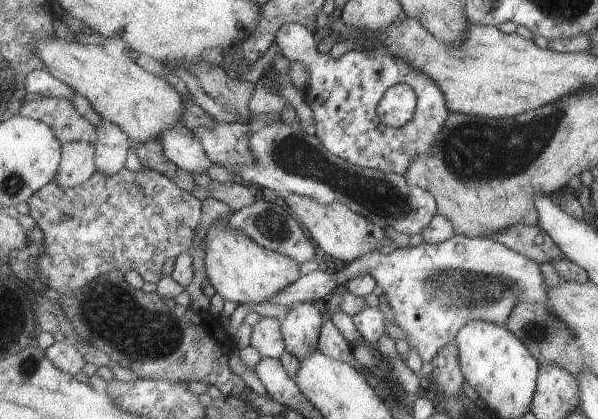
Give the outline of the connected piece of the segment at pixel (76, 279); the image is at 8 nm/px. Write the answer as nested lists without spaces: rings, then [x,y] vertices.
[[[123,168],[121,172],[111,175],[109,173],[103,173],[98,171],[89,181],[86,181],[79,187],[63,187],[59,185],[57,181],[53,181],[50,184],[45,185],[43,189],[40,189],[31,199],[27,202],[30,208],[29,214],[32,216],[37,226],[39,226],[45,237],[45,251],[41,253],[41,257],[36,261],[38,264],[38,270],[40,279],[48,285],[49,288],[54,289],[60,295],[73,295],[77,293],[79,289],[83,289],[88,283],[101,277],[103,274],[111,272],[113,269],[121,270],[122,272],[129,271],[129,269],[138,272],[142,279],[147,283],[155,283],[161,281],[163,277],[163,265],[169,257],[175,257],[177,259],[182,253],[194,248],[196,243],[199,242],[201,232],[199,231],[199,215],[201,211],[201,201],[192,195],[190,191],[181,189],[169,176],[162,174],[157,170],[150,170],[149,168],[143,168],[138,172],[133,172],[129,169]]]

